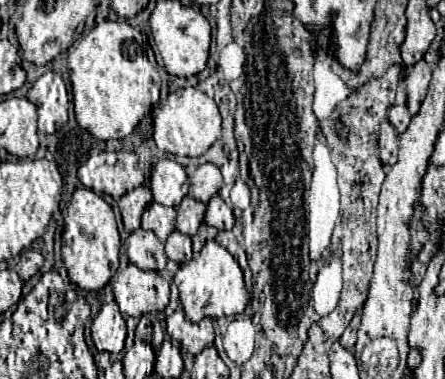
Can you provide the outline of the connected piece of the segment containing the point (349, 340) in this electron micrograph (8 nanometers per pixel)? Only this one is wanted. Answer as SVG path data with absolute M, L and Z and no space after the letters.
M357 310L357 314L353 316L349 328L345 328L343 336L339 338L341 346L345 346L345 350L353 350L355 346L355 340L357 340L357 328L359 328L359 322L361 322L361 310Z

